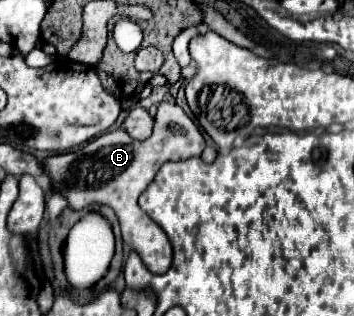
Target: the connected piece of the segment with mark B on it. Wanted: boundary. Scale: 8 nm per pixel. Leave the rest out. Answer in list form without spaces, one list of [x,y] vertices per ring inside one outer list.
[[[161,102],[159,112],[155,116],[153,134],[147,140],[135,140],[125,130],[117,128],[91,140],[85,148],[55,154],[41,162],[51,188],[57,194],[63,194],[73,210],[83,210],[89,204],[113,208],[121,226],[123,244],[137,252],[151,272],[159,274],[171,266],[171,244],[165,232],[159,226],[155,226],[155,222],[145,212],[141,212],[141,208],[137,206],[137,198],[155,178],[163,162],[201,156],[203,148],[205,140],[199,128],[193,124],[193,120],[177,104]]]

